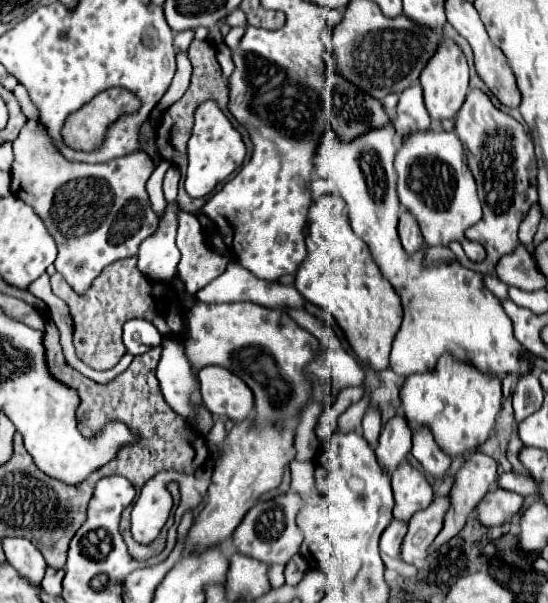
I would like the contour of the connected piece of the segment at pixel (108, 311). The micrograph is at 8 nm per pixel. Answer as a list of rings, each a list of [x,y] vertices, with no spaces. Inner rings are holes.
[[[125,258],[119,262],[109,264],[99,278],[93,282],[89,294],[77,296],[73,290],[65,284],[61,274],[53,274],[50,284],[55,296],[65,300],[71,308],[73,318],[73,344],[77,350],[77,356],[81,356],[83,362],[89,362],[89,366],[95,370],[103,371],[113,368],[117,360],[127,352],[123,344],[123,324],[131,318],[145,318],[155,328],[159,328],[161,336],[177,336],[185,338],[185,308],[171,286],[163,286],[159,282],[147,280],[139,268],[135,258]]]

